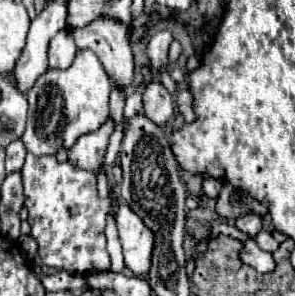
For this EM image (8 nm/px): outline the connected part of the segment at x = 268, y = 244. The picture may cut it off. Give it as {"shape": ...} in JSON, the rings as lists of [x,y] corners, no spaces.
{"shape":[[[260,232],[254,240],[258,242],[258,246],[260,246],[264,252],[274,252],[274,250],[278,248],[278,242],[272,238],[270,232]]]}

